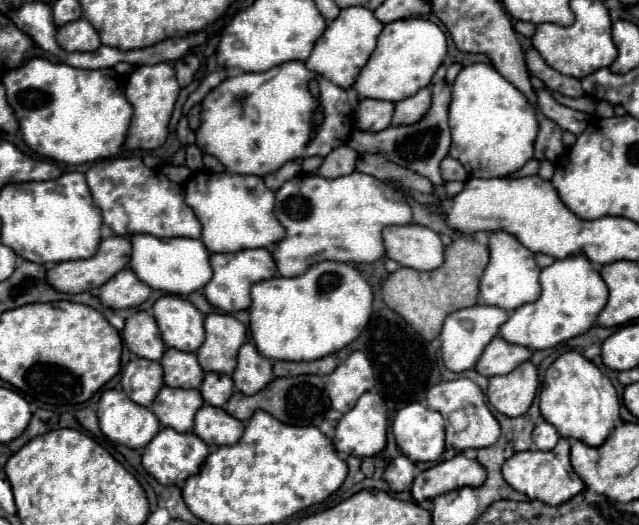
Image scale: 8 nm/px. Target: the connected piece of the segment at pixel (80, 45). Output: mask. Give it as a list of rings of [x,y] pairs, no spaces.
[[[77,19],[59,27],[55,37],[65,51],[95,51],[101,45],[97,31],[89,25],[87,19]]]

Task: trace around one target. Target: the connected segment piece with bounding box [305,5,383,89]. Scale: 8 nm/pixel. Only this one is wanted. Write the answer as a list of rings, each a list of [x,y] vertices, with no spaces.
[[[359,5],[341,9],[339,17],[333,19],[327,25],[327,29],[323,31],[323,35],[317,39],[317,45],[311,53],[311,57],[305,61],[307,69],[321,73],[325,79],[333,81],[335,85],[339,85],[343,89],[349,89],[353,85],[355,77],[359,75],[361,67],[367,63],[369,55],[373,53],[381,29],[383,29],[383,23],[377,21],[373,11],[369,11],[369,9],[359,7]]]

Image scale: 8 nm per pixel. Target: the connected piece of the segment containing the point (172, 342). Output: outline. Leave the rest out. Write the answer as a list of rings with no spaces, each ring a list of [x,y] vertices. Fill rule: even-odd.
[[[163,295],[153,305],[153,317],[167,347],[197,351],[205,339],[203,315],[179,295]]]

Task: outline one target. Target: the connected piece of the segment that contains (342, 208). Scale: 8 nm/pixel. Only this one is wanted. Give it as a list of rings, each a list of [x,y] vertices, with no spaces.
[[[359,171],[337,179],[299,175],[275,193],[273,213],[285,227],[285,237],[271,249],[281,277],[297,277],[305,273],[307,267],[325,259],[373,263],[385,253],[381,229],[411,223],[411,209],[403,193]]]

